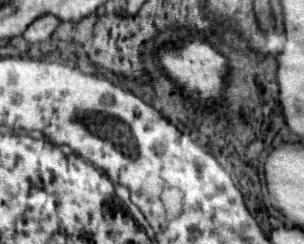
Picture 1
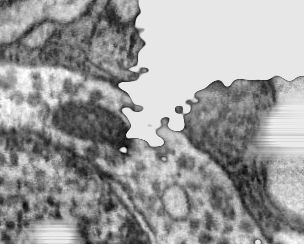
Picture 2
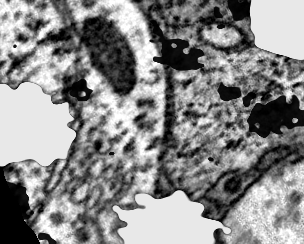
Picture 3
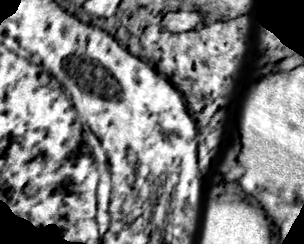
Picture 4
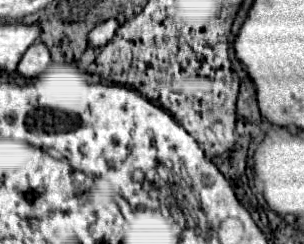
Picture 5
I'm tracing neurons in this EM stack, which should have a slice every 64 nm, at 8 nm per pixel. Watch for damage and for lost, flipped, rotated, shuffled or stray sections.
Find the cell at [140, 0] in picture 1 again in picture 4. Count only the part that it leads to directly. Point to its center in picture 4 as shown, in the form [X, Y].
[184, 21]

